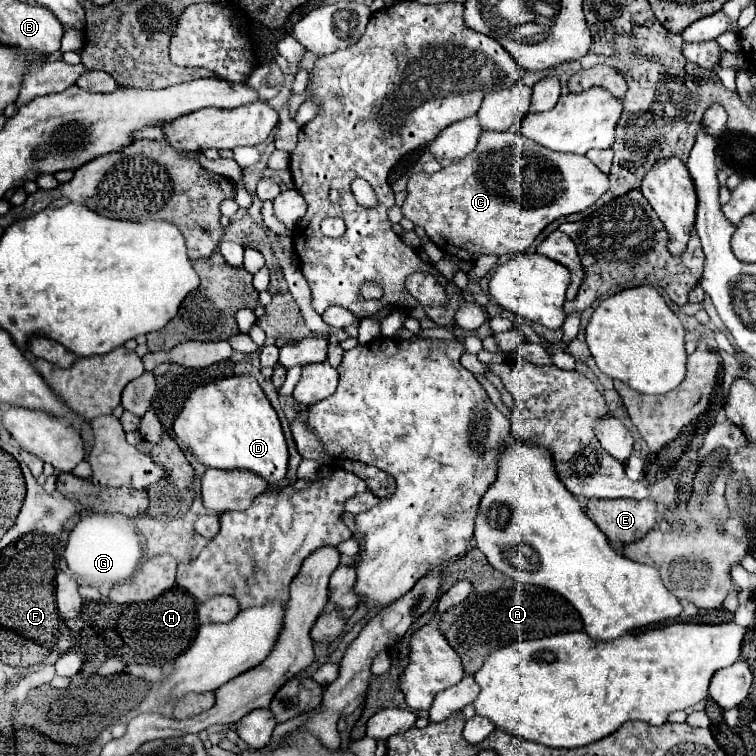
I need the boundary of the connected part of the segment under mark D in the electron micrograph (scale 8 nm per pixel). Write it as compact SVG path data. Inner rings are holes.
M250 374L194 388L172 428L178 442L206 468L248 470L270 484L280 484L286 478L288 446L278 414Z

